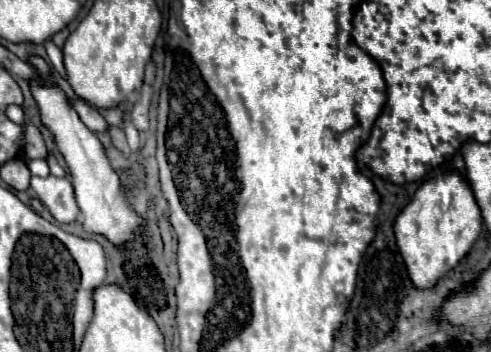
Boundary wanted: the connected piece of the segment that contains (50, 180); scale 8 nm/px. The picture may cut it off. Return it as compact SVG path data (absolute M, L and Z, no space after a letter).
M32 176L30 178L30 188L28 194L32 198L39 199L50 214L62 222L74 222L80 214L80 208L76 206L76 198L74 198L74 190L68 178L56 178L56 176Z

